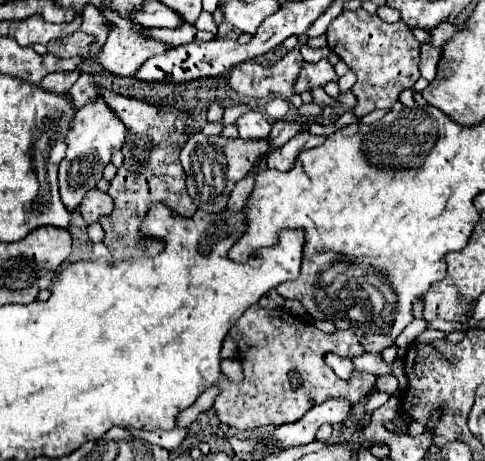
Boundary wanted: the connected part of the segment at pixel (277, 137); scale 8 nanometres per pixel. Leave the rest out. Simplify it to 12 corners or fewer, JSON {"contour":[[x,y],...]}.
{"contour":[[302,121],[272,123],[268,139],[278,149],[302,129]]}

